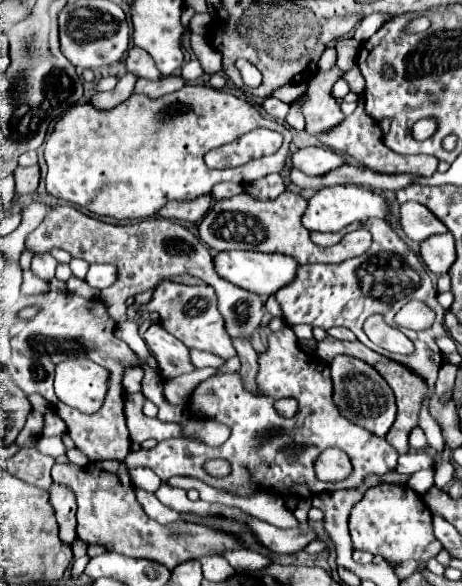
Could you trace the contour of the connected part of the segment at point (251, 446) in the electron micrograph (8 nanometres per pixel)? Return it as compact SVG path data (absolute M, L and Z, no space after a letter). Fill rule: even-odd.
M288 327L284 331L274 331L268 339L270 349L258 357L260 371L258 371L258 387L264 395L256 397L244 391L242 379L238 373L222 375L200 383L190 395L190 411L202 413L206 419L220 421L232 429L230 439L220 447L208 447L196 441L162 441L154 449L140 449L128 453L124 465L128 471L136 467L150 467L162 481L174 475L188 475L196 477L212 487L220 487L226 491L234 491L240 495L250 495L258 489L270 489L274 493L286 495L294 493L296 497L312 497L324 491L338 491L338 489L354 489L364 483L368 475L386 475L396 469L398 453L394 447L384 441L384 437L374 437L360 425L354 425L350 419L342 417L338 407L332 401L332 383L330 383L330 367L318 357L304 353L298 347L294 331ZM292 397L298 401L298 411L292 419L284 419L274 409L274 401ZM290 443L306 445L306 451L298 457L288 457L280 451L280 447ZM328 447L338 447L350 455L354 473L348 481L342 483L324 483L318 481L314 475L314 461L318 453ZM208 459L226 459L230 463L228 477L210 477L204 471L204 463Z

